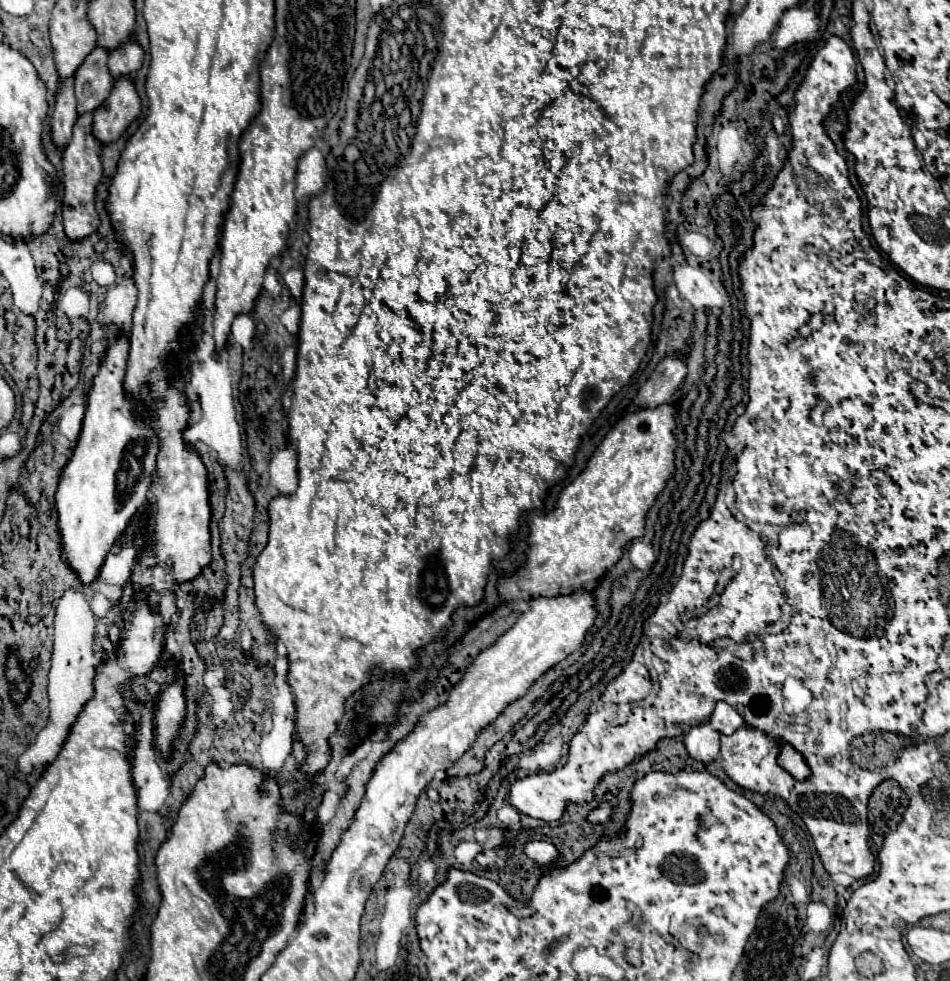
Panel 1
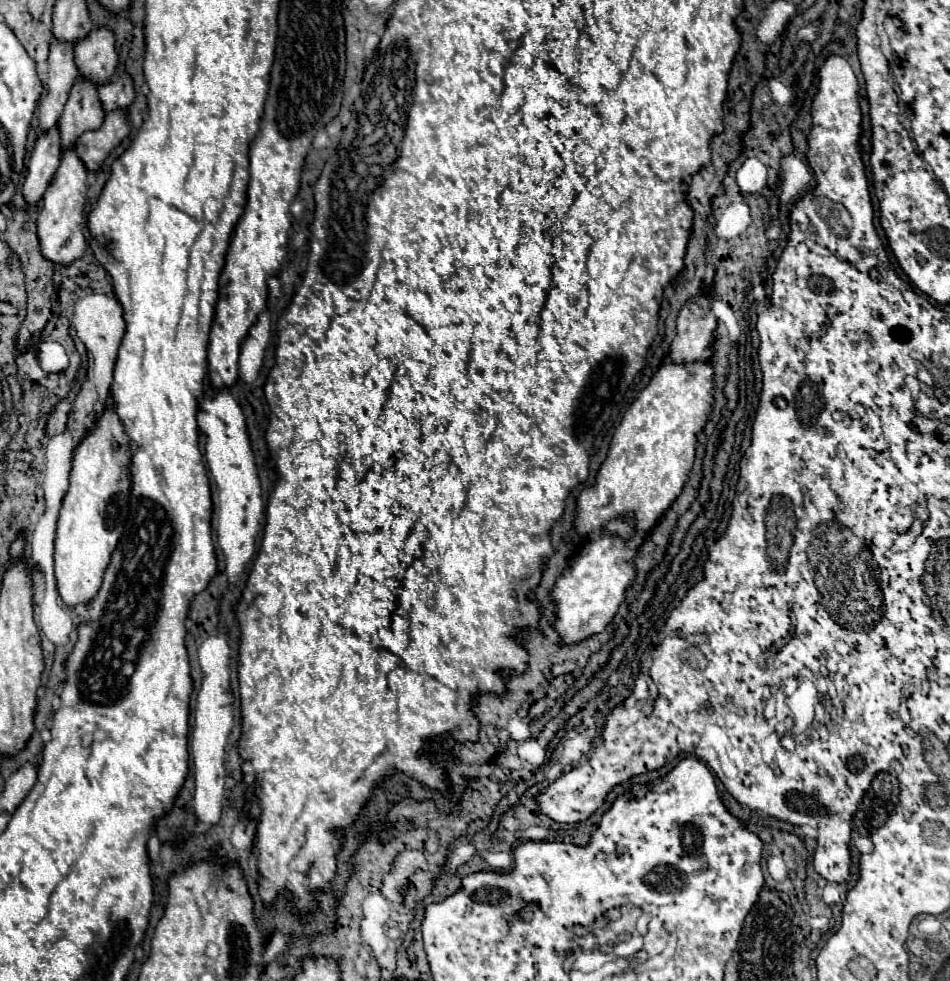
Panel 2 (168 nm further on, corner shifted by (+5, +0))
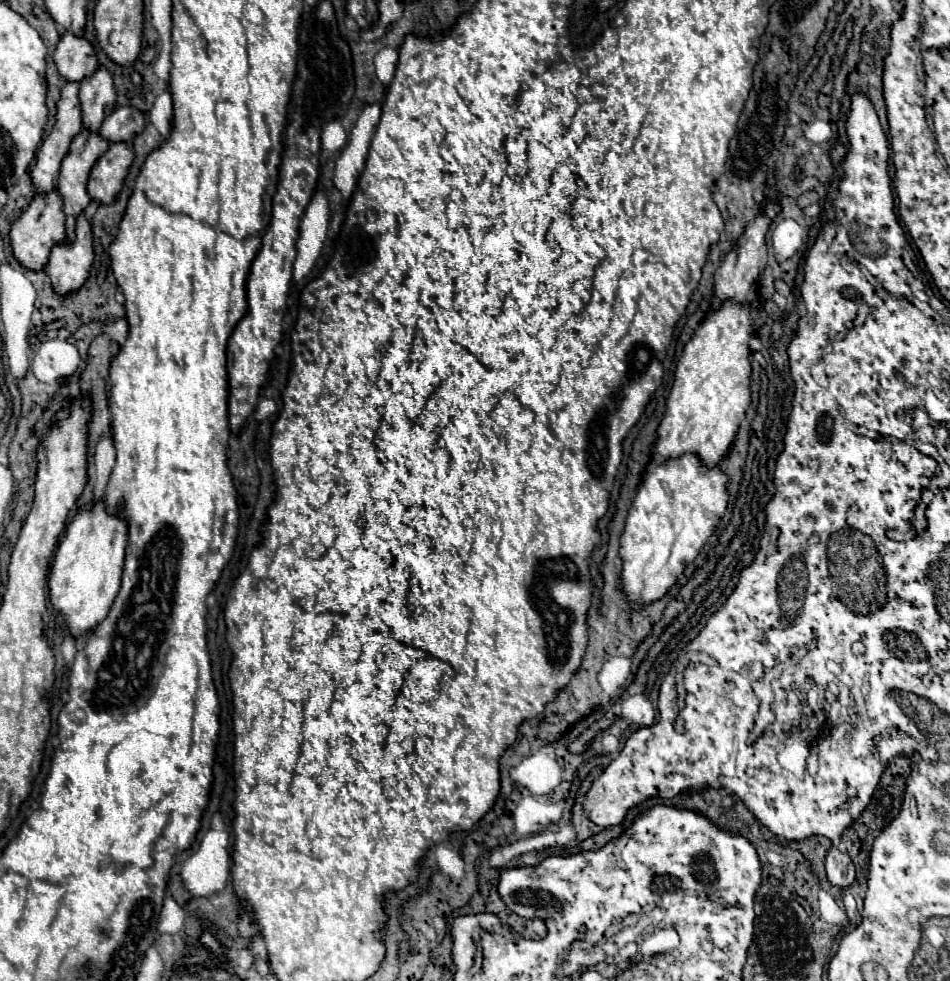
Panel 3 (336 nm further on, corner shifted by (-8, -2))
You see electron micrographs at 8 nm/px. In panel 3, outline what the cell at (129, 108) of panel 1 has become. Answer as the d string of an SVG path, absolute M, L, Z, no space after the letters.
M112 143L90 173L88 195L92 197L92 201L100 205L112 205L122 189L132 161L134 153L128 143Z

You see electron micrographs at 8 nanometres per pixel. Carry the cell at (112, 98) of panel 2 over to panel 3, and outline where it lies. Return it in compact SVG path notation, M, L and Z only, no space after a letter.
M118 107L110 117L106 117L106 123L102 123L100 135L108 143L130 143L138 133L144 131L144 117L138 109L130 107Z

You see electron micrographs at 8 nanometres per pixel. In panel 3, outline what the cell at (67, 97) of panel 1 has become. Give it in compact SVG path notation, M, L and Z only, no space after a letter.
M50 191L50 195L36 195L34 201L28 205L28 209L20 215L18 221L12 223L10 229L10 245L16 261L30 269L30 271L42 271L48 263L50 251L54 245L60 245L66 237L64 229L64 215L62 215L62 199L58 191Z

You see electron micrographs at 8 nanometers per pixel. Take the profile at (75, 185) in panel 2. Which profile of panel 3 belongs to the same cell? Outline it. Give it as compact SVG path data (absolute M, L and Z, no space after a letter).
M80 215L76 227L76 241L74 243L64 241L50 253L46 273L50 277L54 293L64 297L78 291L88 279L92 261L94 253L90 221L86 215Z

